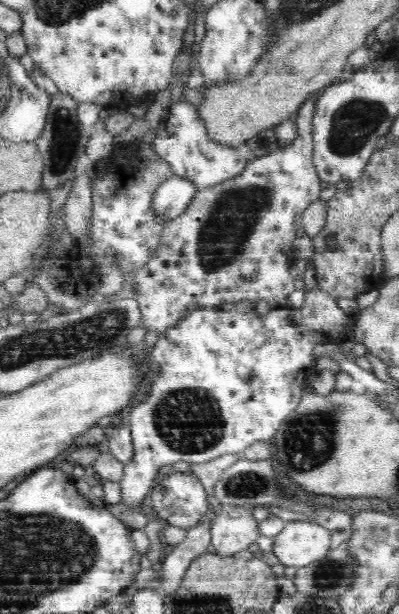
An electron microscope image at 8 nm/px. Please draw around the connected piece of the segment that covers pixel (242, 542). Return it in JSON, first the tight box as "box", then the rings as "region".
{"box":[211,503,260,556],"region":[[[224,503],[216,509],[216,515],[211,521],[211,544],[216,553],[221,556],[236,555],[255,543],[260,535],[259,523],[252,517],[252,508]]]}

